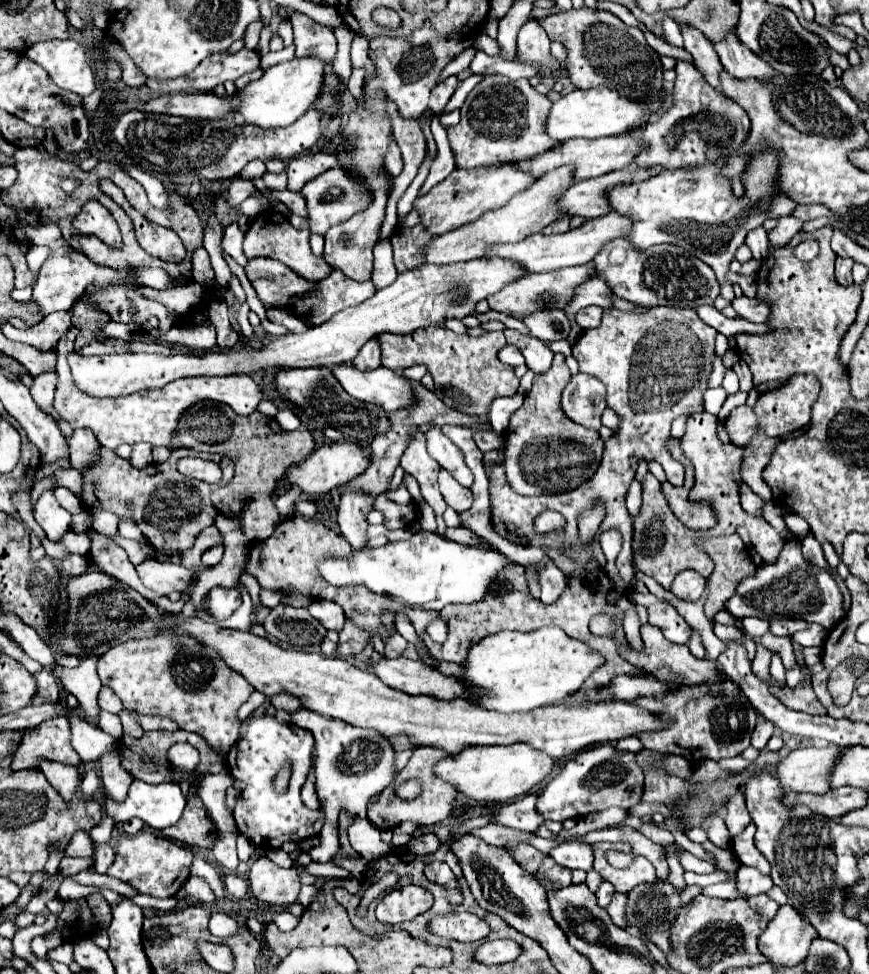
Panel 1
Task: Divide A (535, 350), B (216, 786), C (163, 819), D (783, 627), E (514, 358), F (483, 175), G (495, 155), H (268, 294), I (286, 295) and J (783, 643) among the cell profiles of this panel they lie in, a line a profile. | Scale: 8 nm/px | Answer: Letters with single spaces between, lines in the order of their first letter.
A
B
C
D
E
F
G
H I
J

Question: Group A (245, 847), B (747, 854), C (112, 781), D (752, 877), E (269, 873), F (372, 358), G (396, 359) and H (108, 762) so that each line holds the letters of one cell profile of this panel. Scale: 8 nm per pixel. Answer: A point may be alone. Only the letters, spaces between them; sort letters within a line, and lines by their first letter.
A
B
C H
D
E
F
G

